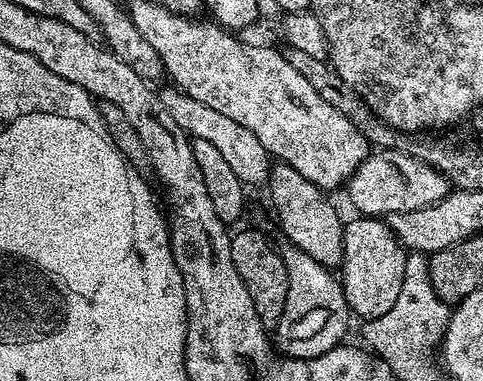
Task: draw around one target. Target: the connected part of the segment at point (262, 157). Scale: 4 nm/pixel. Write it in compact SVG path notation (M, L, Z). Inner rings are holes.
M174 86L166 87L158 89L161 102L165 102L165 110L169 110L173 122L177 122L177 126L181 126L181 130L186 136L192 141L209 142L225 158L229 170L233 170L233 174L237 174L237 178L245 186L251 186L251 184L266 185L267 175L271 172L273 160L267 155L265 146L261 146L261 141L258 140L257 134L253 134L253 130L245 130L245 126L233 122L233 118L228 118L227 115L220 114L219 111L205 106L205 102L197 102L197 98L189 98L189 94L180 92Z

